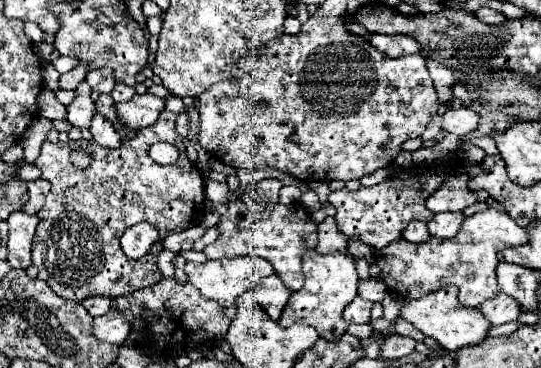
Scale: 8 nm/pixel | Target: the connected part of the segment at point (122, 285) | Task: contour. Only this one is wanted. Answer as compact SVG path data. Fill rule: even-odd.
M169 96L165 98L165 110L159 116L159 120L155 124L151 124L149 128L137 130L135 138L123 138L121 148L117 150L109 150L103 148L95 142L87 142L87 140L69 140L69 142L43 142L41 146L41 154L35 160L35 166L41 170L41 178L51 182L51 190L45 198L45 206L39 210L39 226L37 226L37 234L33 238L33 264L39 270L39 278L45 280L51 290L63 298L81 302L89 296L125 296L131 294L139 288L151 286L155 282L159 282L161 272L157 268L157 256L163 250L163 238L167 234L173 232L181 232L187 230L191 226L197 226L203 216L205 216L205 180L199 172L199 168L185 156L185 146L183 146L183 138L175 132L175 118L185 112L185 104L181 102L181 98L177 96ZM155 142L169 142L179 150L179 158L175 164L163 166L157 164L149 158L149 148ZM73 150L85 150L89 156L93 156L93 162L89 168L79 170L73 166L71 162L71 152ZM137 222L149 222L159 230L159 242L155 242L151 246L151 250L139 258L139 260L131 260L129 256L125 256L125 252L119 246L119 238L123 236L123 232L137 224Z

